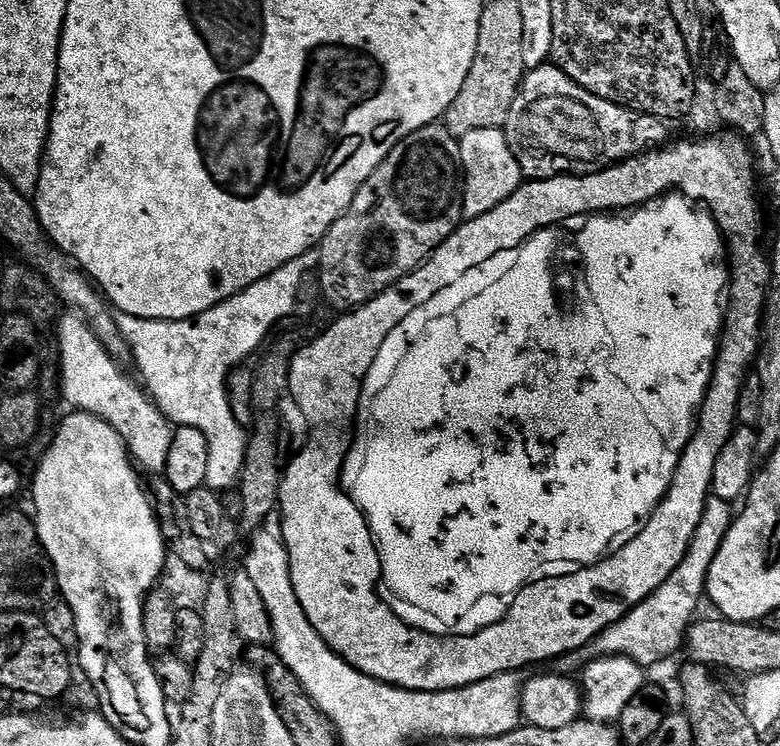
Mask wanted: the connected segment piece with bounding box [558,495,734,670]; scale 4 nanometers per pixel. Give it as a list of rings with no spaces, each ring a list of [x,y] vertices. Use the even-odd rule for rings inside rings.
[[[709,495],[702,522],[698,522],[696,537],[690,542],[687,554],[682,558],[678,570],[654,590],[640,604],[635,604],[622,619],[614,622],[604,632],[599,632],[589,644],[584,645],[579,652],[570,652],[566,656],[559,657],[558,664],[564,668],[579,669],[581,665],[598,656],[625,656],[630,658],[641,668],[651,669],[651,664],[672,656],[676,651],[681,651],[686,640],[686,633],[697,619],[696,611],[700,608],[700,599],[706,596],[708,571],[710,562],[714,562],[714,554],[722,546],[726,534],[730,530],[734,519],[733,505],[727,500]]]

